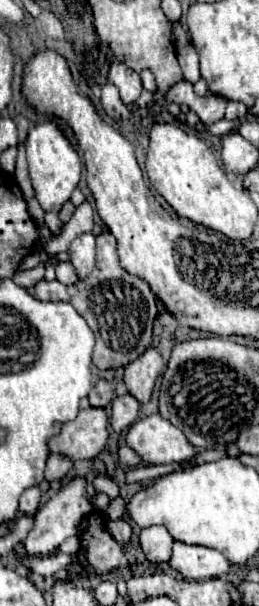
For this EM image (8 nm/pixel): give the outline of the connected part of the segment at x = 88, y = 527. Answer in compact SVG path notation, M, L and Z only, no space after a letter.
M90 514L84 522L82 548L84 564L96 574L106 574L118 566L128 566L134 562L134 550L118 544L104 528L104 520L96 514Z

